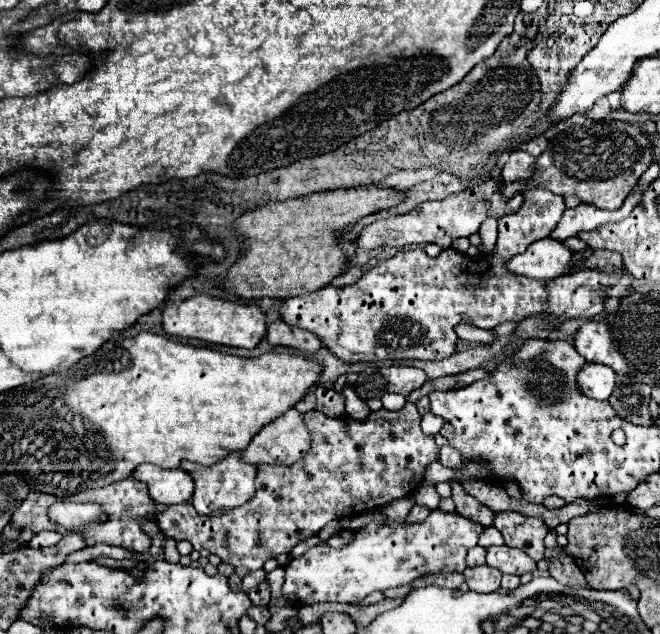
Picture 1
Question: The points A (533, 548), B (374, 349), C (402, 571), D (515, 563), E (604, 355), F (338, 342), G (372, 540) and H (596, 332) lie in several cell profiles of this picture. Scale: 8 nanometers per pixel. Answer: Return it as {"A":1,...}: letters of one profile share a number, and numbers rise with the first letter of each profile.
{"A":1,"B":2,"C":3,"D":4,"E":5,"F":2,"G":3,"H":5}

